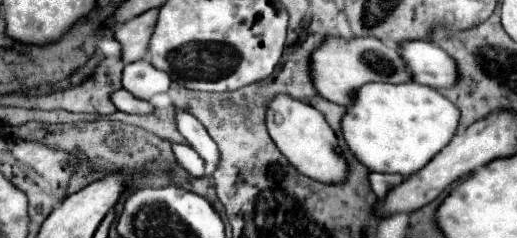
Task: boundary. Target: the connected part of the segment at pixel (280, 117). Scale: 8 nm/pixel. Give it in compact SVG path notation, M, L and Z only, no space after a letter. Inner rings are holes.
M278 95L274 97L274 101L270 101L270 109L266 111L266 125L272 141L282 151L282 155L296 167L298 173L326 185L340 185L346 181L348 163L338 153L338 137L318 109L304 101Z

